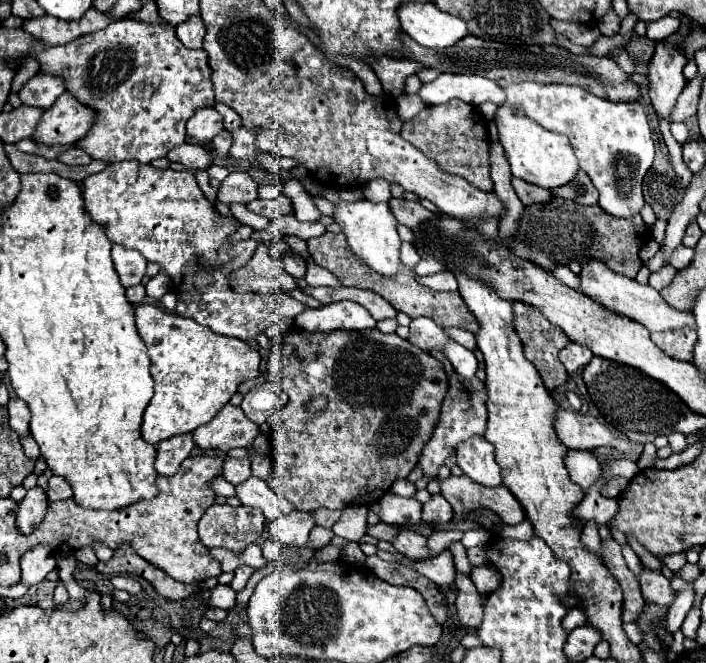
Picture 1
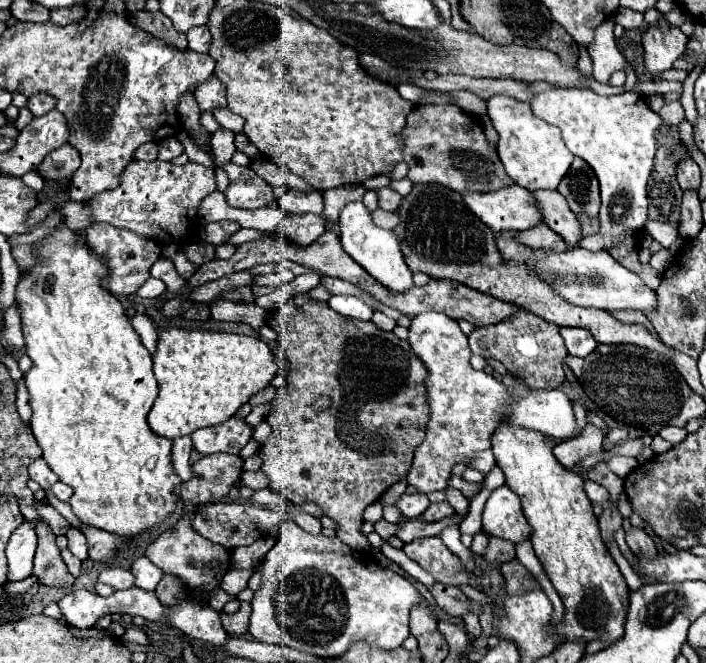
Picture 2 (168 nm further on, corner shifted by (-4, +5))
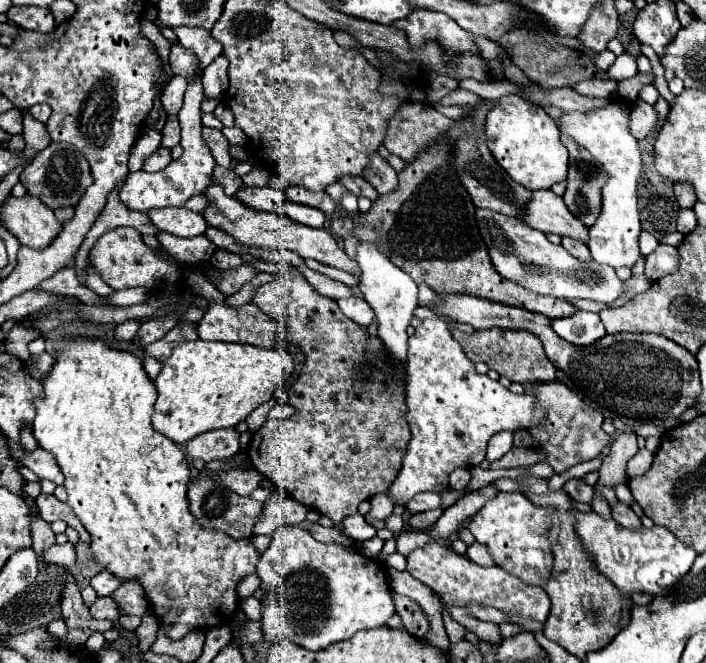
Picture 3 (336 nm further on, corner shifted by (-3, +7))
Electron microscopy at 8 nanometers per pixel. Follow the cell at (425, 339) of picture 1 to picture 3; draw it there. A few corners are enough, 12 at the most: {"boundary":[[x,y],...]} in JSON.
{"boundary":[[443,318],[409,338],[413,438],[395,504],[449,488],[497,432],[545,420],[479,374]]}

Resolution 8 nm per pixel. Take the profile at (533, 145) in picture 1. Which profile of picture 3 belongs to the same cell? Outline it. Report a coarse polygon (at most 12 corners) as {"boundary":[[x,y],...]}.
{"boundary":[[517,94],[493,100],[491,154],[547,190],[569,160],[555,120]]}

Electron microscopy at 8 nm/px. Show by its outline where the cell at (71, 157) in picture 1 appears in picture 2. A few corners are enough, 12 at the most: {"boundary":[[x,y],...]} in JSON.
{"boundary":[[70,144],[52,150],[36,172],[44,180],[68,184],[80,168]]}

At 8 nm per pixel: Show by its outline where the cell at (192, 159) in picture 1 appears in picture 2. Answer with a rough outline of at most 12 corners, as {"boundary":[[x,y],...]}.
{"boundary":[[176,138],[160,142],[158,160],[170,162],[184,152]]}

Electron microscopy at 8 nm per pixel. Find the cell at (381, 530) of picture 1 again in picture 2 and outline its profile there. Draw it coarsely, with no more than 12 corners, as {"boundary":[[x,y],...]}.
{"boundary":[[452,514],[432,524],[406,520],[396,536],[404,544],[418,538],[438,536],[446,526],[460,524],[462,514]]}

